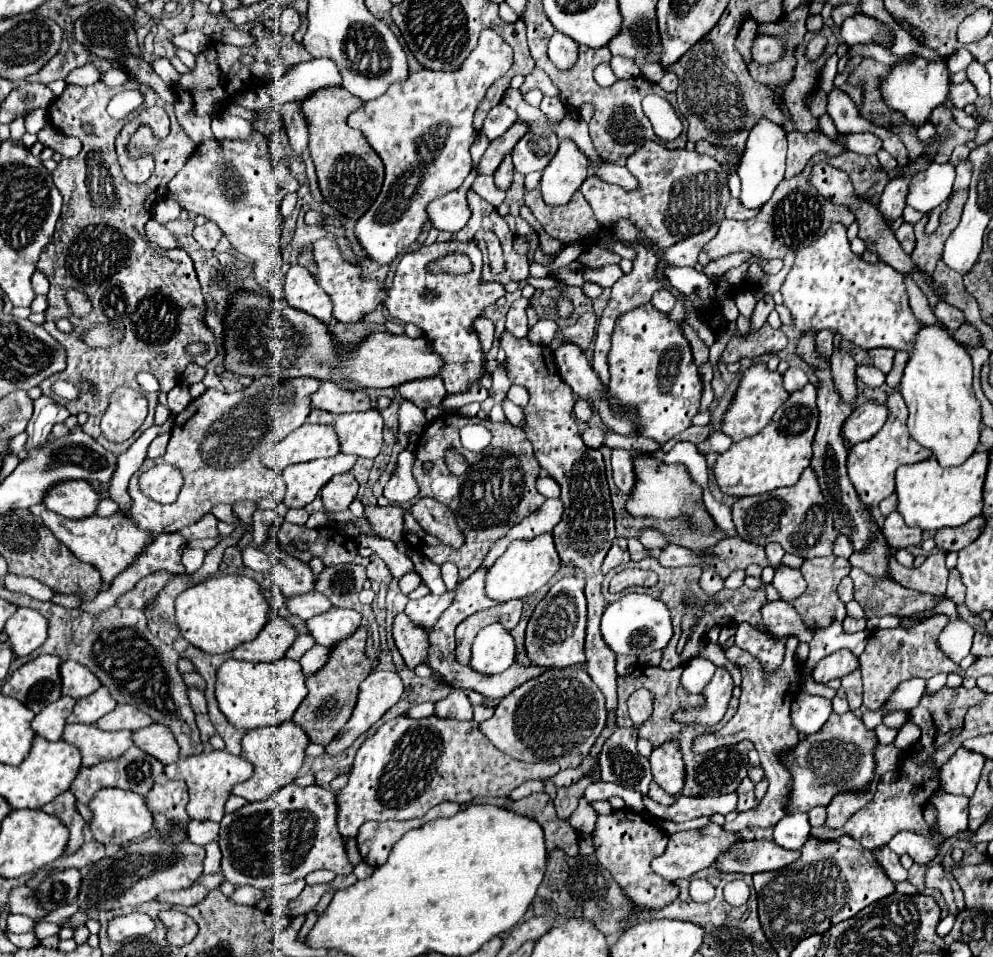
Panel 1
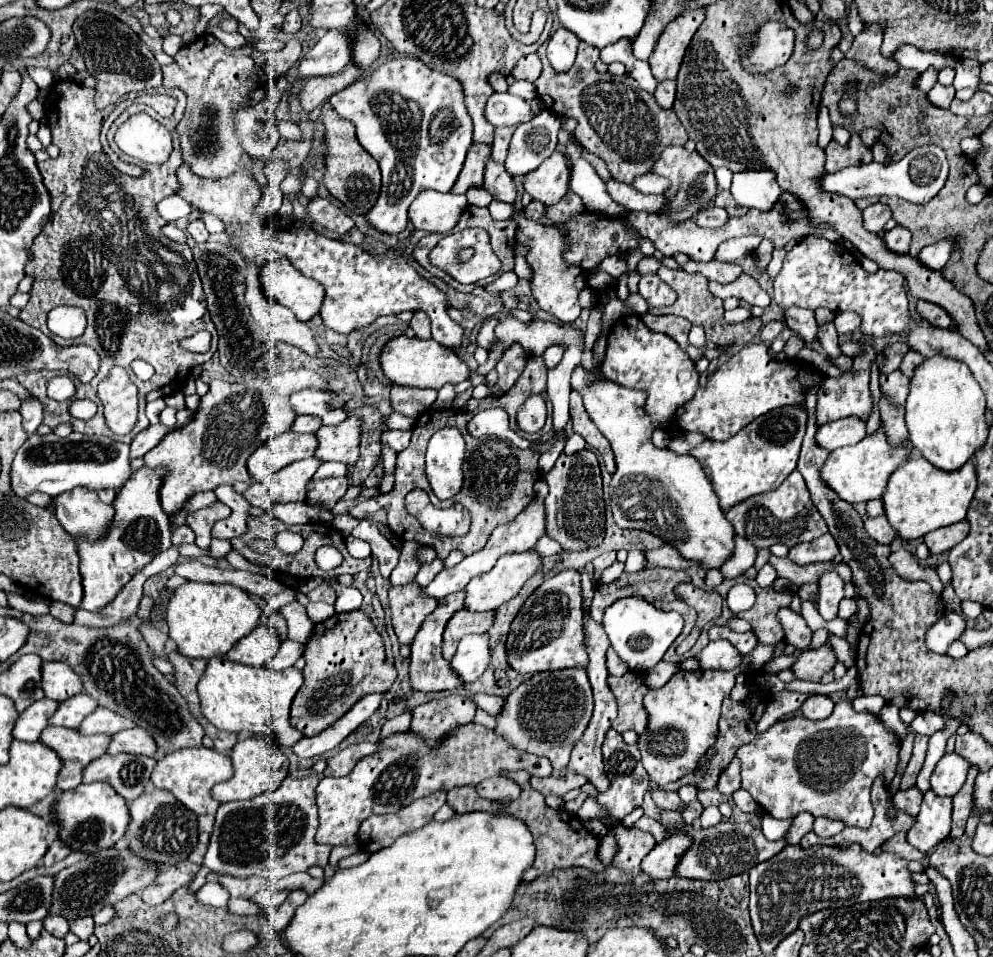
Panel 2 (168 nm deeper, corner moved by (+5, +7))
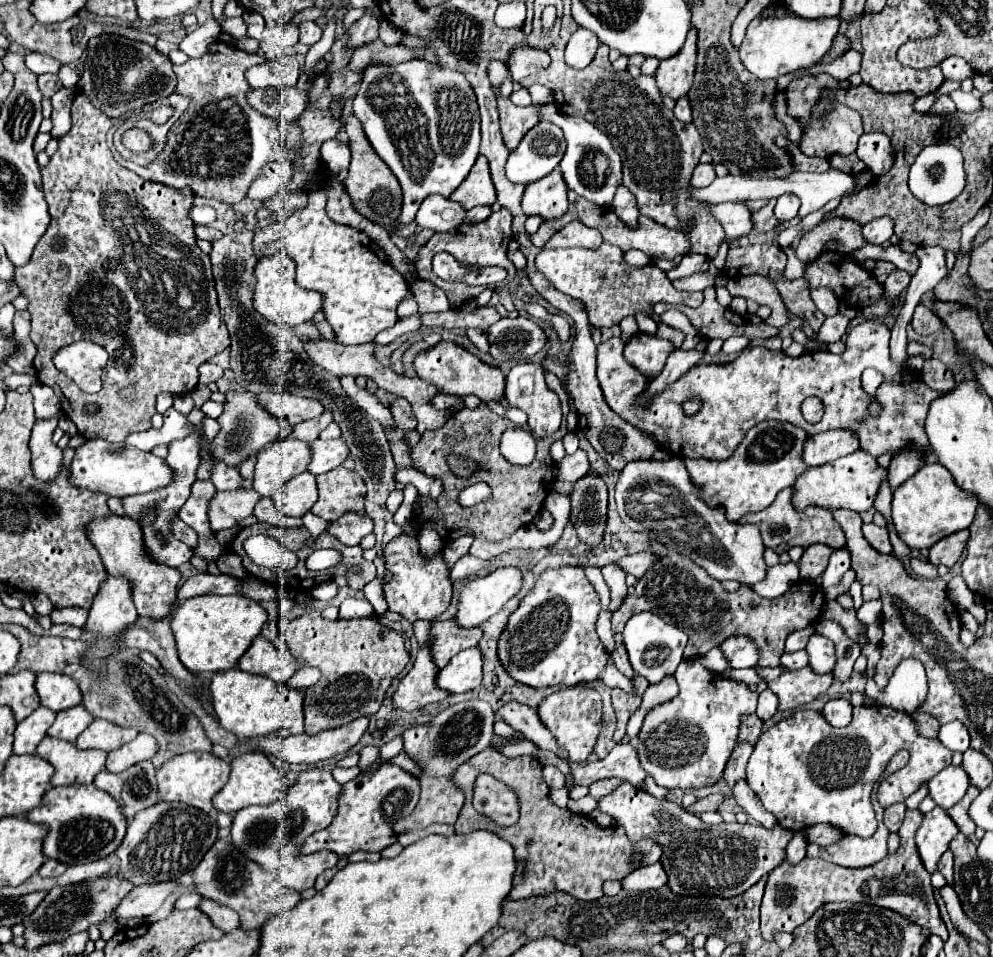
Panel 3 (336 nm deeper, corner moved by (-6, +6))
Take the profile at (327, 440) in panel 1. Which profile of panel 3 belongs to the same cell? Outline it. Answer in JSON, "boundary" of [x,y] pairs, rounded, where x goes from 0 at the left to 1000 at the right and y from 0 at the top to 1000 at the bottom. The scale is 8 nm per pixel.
{"boundary":[[[289,458],[273,464],[259,476],[255,512],[263,518],[273,518],[295,497],[307,493],[309,481],[313,481],[313,468],[307,462]]]}

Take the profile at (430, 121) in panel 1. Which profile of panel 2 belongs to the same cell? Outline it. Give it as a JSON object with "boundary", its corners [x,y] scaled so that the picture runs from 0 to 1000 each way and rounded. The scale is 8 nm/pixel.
{"boundary":[[[395,62],[332,103],[338,118],[359,131],[363,152],[385,177],[385,197],[369,231],[389,246],[409,239],[411,216],[423,200],[453,200],[475,152],[475,126],[461,83],[435,74],[423,62]]]}

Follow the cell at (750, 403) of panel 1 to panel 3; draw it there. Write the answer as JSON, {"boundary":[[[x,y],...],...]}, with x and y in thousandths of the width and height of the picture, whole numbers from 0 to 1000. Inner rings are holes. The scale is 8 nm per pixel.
{"boundary":[[[883,332],[857,343],[849,370],[819,366],[797,374],[791,368],[776,368],[768,362],[752,364],[738,378],[698,382],[666,412],[656,414],[652,424],[646,422],[646,414],[650,412],[654,397],[629,376],[627,364],[629,357],[625,353],[615,353],[601,364],[601,397],[609,420],[627,439],[652,454],[664,468],[678,476],[730,481],[744,466],[752,449],[768,439],[797,441],[813,449],[815,456],[841,447],[857,449],[865,458],[865,468],[879,479],[885,479],[891,472],[901,476],[913,466],[923,468],[932,481],[940,474],[932,454],[932,437],[936,422],[952,410],[938,408],[921,385],[905,385],[899,380],[895,370],[895,343]],[[871,385],[881,385],[891,391],[891,399],[883,405],[881,414],[871,412],[867,405],[867,391]],[[692,414],[708,414],[708,426],[704,433],[688,433],[684,424]],[[815,414],[829,420],[831,433],[825,443],[809,439],[807,420]],[[879,418],[887,422],[885,435],[875,433],[875,422]]]}

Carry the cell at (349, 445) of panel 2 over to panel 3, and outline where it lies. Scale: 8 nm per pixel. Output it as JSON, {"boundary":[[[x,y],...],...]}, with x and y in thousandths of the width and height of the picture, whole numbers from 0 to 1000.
{"boundary":[[[345,458],[339,460],[317,460],[313,462],[313,483],[309,487],[309,493],[313,493],[315,497],[327,495],[339,487],[345,485],[345,481],[349,479],[351,470],[349,464],[345,462]]]}

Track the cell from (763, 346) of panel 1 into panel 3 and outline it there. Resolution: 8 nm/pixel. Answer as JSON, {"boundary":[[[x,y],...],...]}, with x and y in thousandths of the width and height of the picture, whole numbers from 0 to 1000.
{"boundary":[[[720,301],[710,303],[710,313],[704,322],[687,319],[684,323],[702,343],[702,347],[712,355],[716,355],[716,353],[732,355],[736,351],[754,351],[758,355],[758,353],[776,353],[776,351],[784,349],[784,343],[772,341],[770,336],[764,340],[754,339],[750,332],[746,332],[740,326],[736,326],[734,322],[726,320],[720,313]]]}

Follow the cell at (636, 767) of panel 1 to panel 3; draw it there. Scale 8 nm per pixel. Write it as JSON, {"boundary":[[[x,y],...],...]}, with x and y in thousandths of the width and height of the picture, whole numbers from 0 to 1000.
{"boundary":[[[621,777],[605,796],[591,796],[589,800],[575,803],[575,813],[579,821],[587,821],[587,811],[593,817],[601,817],[607,813],[627,813],[644,821],[652,809],[644,800],[639,782],[635,777]]]}

